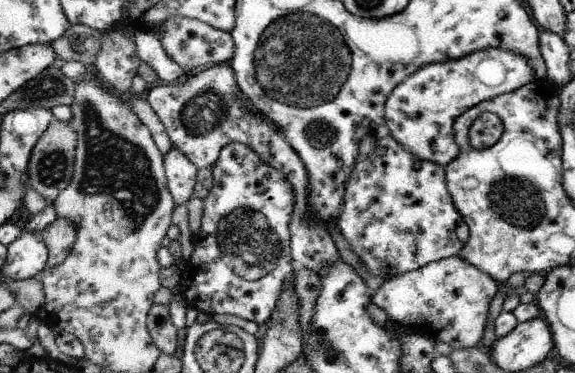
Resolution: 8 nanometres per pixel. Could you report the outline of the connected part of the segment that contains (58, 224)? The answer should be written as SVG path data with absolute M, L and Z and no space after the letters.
M57 218L44 228L41 235L45 239L46 248L49 250L49 260L45 268L60 266L66 260L74 244L76 226L70 220Z

